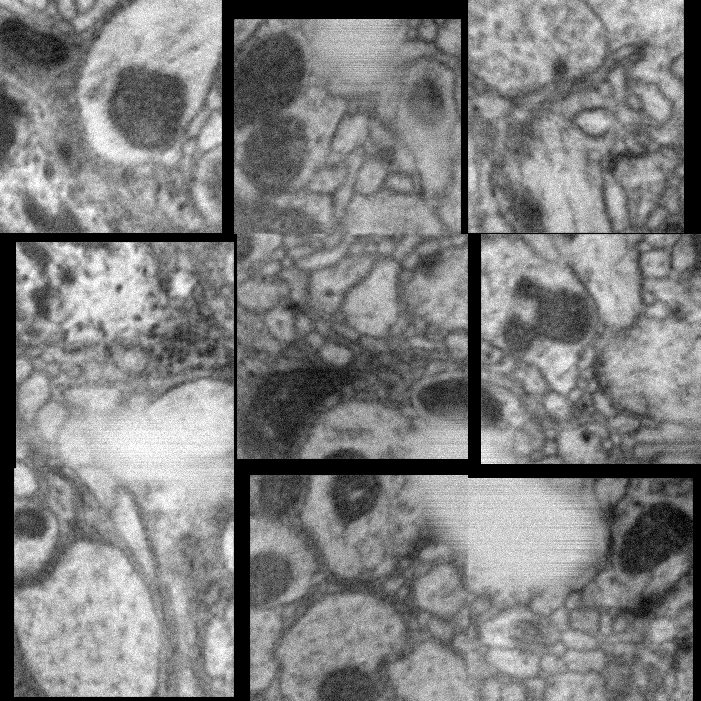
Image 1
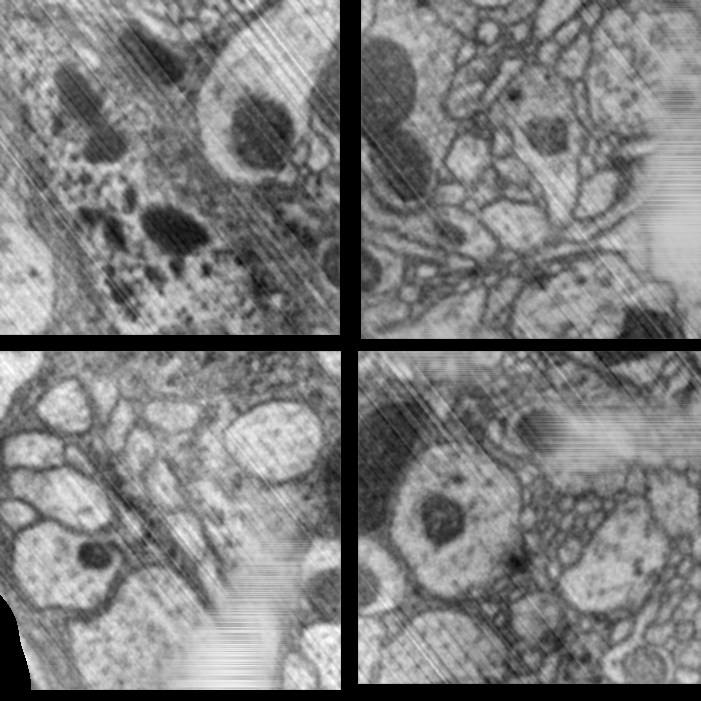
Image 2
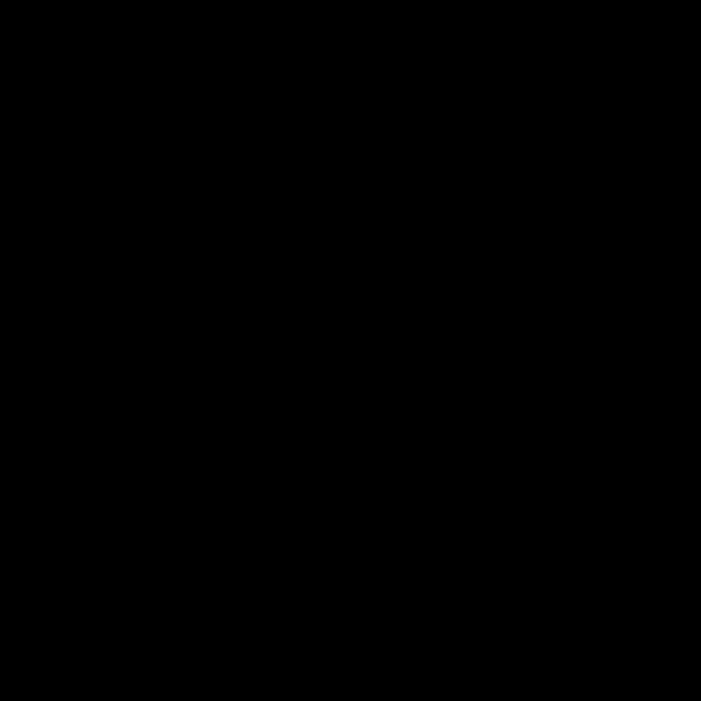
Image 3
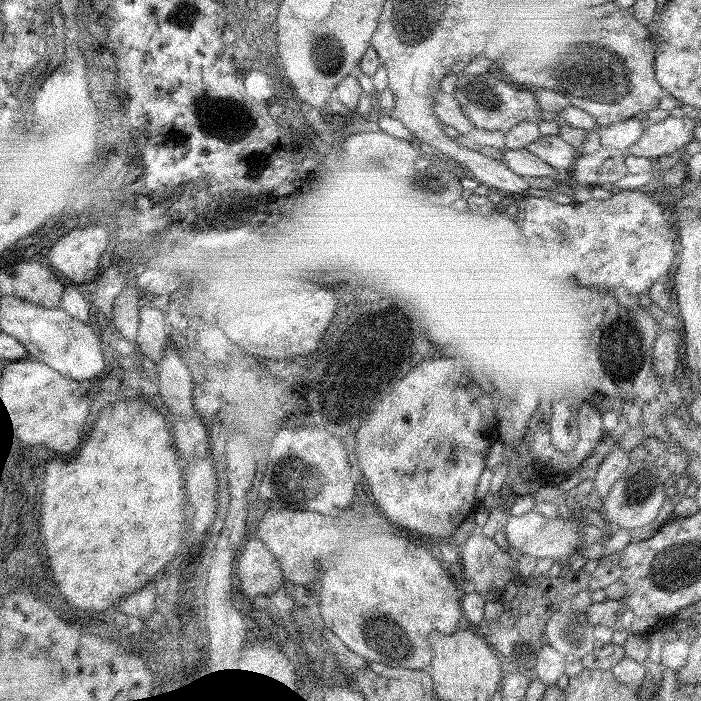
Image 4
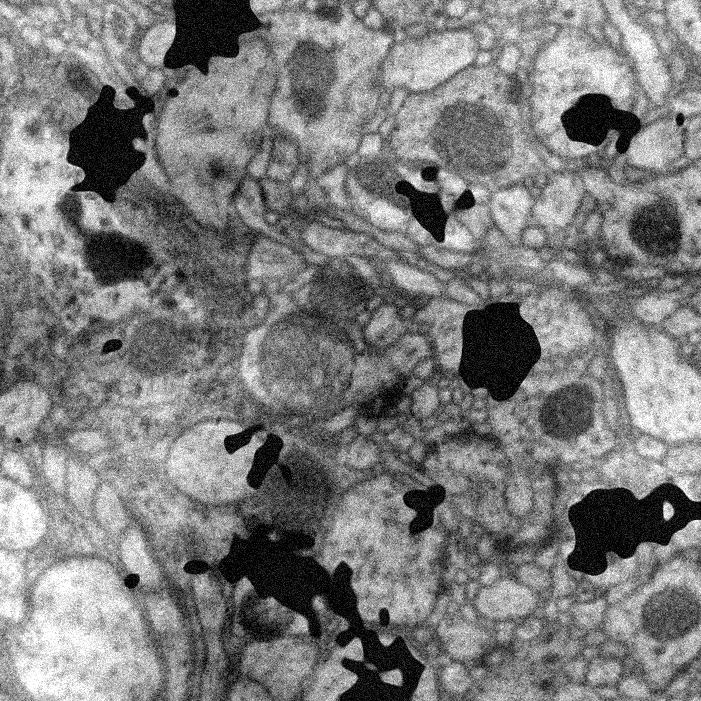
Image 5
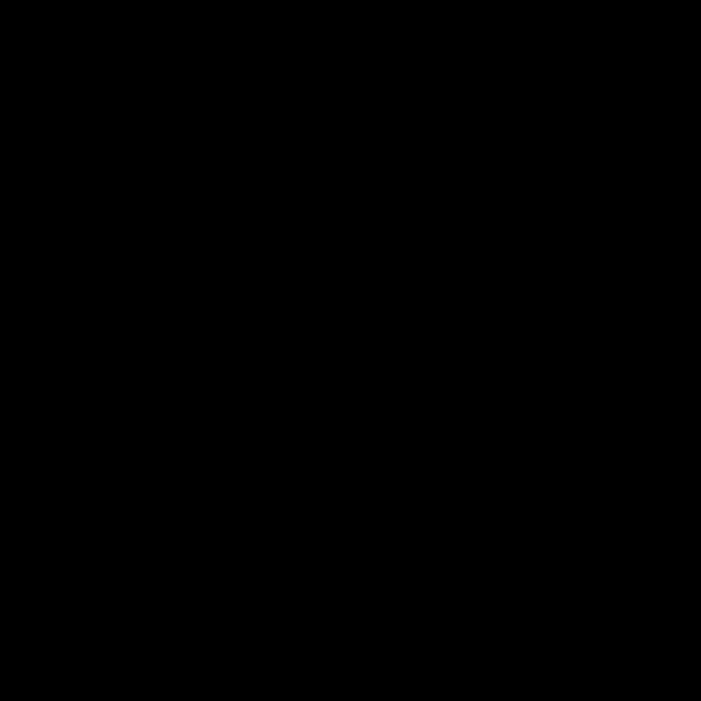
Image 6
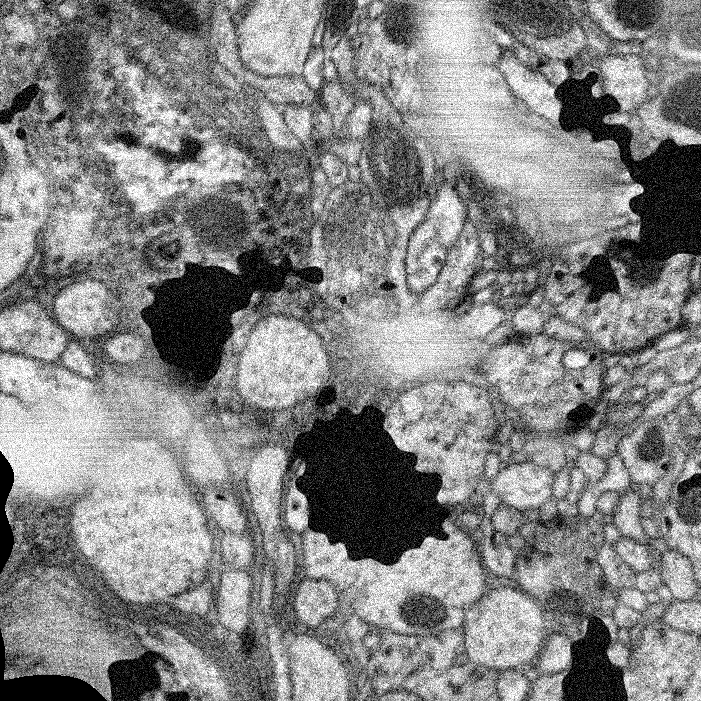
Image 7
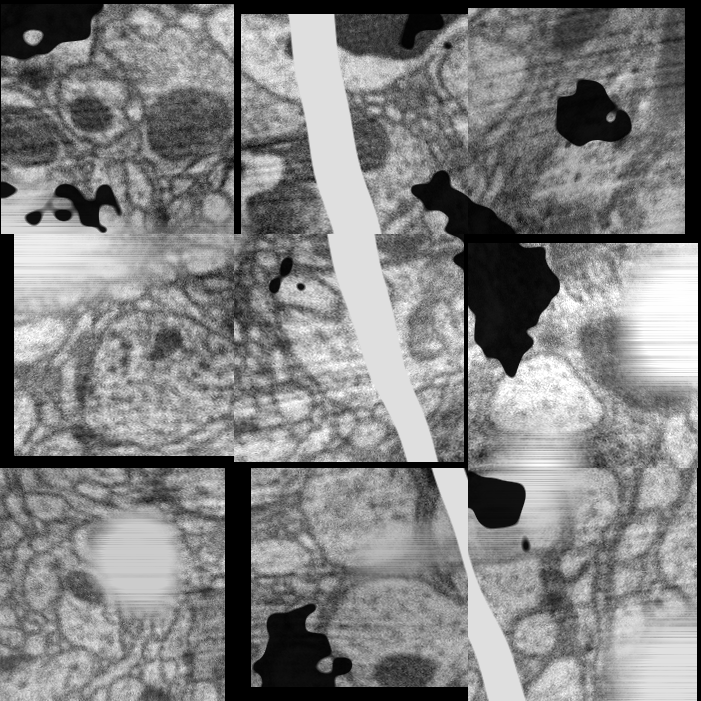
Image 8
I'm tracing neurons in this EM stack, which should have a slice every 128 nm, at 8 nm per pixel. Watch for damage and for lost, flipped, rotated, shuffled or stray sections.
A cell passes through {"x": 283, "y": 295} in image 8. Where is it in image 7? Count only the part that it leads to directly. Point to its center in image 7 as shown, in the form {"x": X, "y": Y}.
{"x": 426, "y": 252}

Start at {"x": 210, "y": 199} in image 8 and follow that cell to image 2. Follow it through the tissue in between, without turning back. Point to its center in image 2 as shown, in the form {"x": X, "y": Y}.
{"x": 520, "y": 227}

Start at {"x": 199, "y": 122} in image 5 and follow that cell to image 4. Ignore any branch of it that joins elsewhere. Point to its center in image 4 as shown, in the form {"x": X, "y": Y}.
{"x": 329, "y": 17}

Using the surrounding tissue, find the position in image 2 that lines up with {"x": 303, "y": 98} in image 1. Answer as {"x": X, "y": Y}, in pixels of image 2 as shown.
{"x": 411, "y": 115}

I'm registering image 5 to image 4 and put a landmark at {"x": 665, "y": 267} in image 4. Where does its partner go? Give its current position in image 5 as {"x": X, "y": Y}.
{"x": 593, "y": 347}

